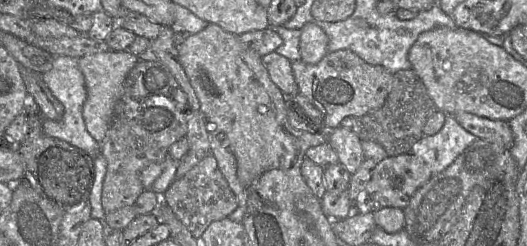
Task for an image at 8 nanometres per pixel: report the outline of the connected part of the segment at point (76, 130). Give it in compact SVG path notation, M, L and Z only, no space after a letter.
M54 56L52 68L43 74L41 78L54 97L64 106L64 115L60 121L42 119L43 132L53 138L68 142L80 148L89 155L96 157L101 154L101 143L97 142L88 132L83 118L83 106L87 98L85 78L78 65L77 58L68 56Z

